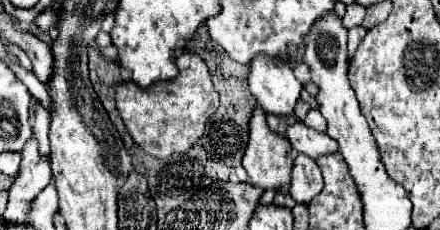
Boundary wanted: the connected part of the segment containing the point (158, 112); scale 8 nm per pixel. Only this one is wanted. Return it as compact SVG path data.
M194 52L176 54L180 92L176 90L176 80L166 82L166 86L152 84L152 88L140 88L134 82L116 84L116 108L124 120L132 140L150 156L168 158L172 154L186 152L197 142L206 130L206 118L210 118L218 108L218 92L212 86L206 62Z

